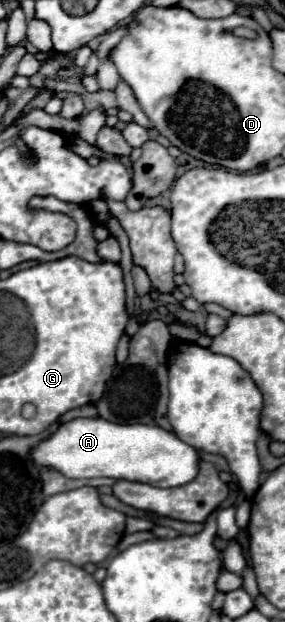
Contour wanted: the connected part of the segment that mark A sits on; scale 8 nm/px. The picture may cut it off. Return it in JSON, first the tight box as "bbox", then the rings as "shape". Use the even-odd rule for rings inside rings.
{"bbox":[30,417,198,487],"shape":[[[88,417],[88,419],[72,419],[62,423],[56,433],[48,439],[40,441],[32,451],[30,459],[38,467],[50,467],[60,471],[64,477],[70,479],[92,479],[92,477],[112,477],[112,479],[126,479],[138,483],[150,483],[154,487],[180,487],[192,481],[198,473],[198,451],[186,443],[182,443],[174,433],[164,431],[158,425],[118,425],[106,421],[102,417]]]}

